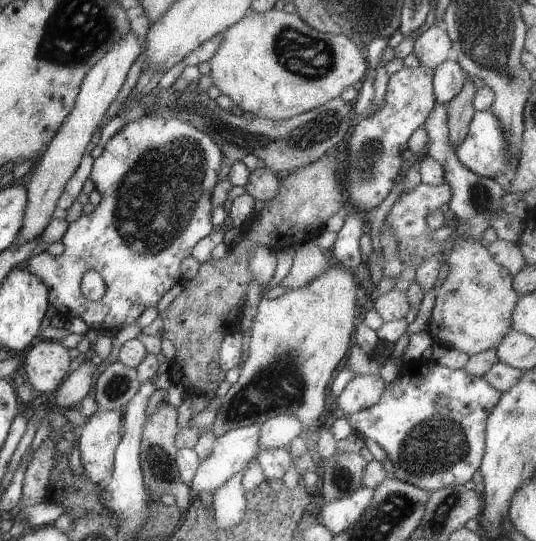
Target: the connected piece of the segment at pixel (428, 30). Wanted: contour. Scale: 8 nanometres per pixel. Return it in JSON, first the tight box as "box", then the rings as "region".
{"box":[412,23,451,69],"region":[[[428,23],[415,36],[412,52],[420,64],[434,69],[451,57],[450,39],[441,24]]]}

